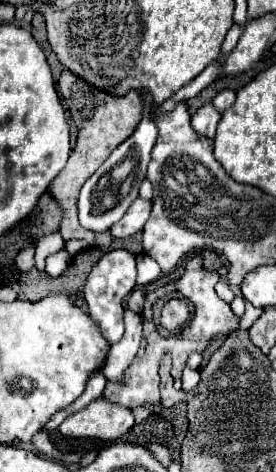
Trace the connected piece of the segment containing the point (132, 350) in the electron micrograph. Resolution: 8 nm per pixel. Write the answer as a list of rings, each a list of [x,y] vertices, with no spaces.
[[[125,309],[125,335],[119,343],[111,345],[109,365],[103,369],[103,375],[111,383],[125,383],[125,371],[129,369],[141,341],[141,317]]]

